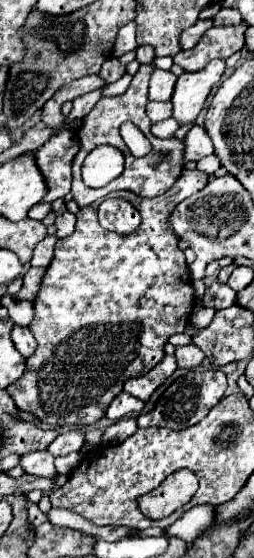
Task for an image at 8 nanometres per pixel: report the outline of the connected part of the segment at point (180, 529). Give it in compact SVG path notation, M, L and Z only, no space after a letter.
M199 504L189 508L173 526L167 528L169 536L179 536L185 542L193 542L195 538L199 538L205 530L209 530L209 526L213 526L217 520L215 514L215 506L211 504Z

